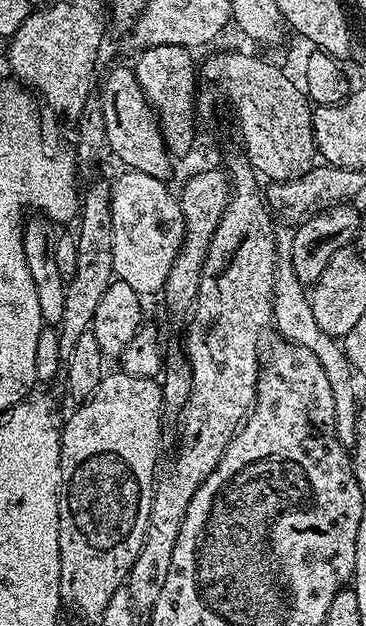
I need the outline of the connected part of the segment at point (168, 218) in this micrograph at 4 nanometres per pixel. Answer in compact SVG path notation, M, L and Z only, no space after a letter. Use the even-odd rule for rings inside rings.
M124 171L114 182L112 188L112 225L114 227L114 269L113 274L121 283L127 284L142 297L161 292L165 279L169 276L172 263L179 253L182 237L185 233L185 223L182 221L182 211L177 196L166 187L167 182L149 174L137 171Z

